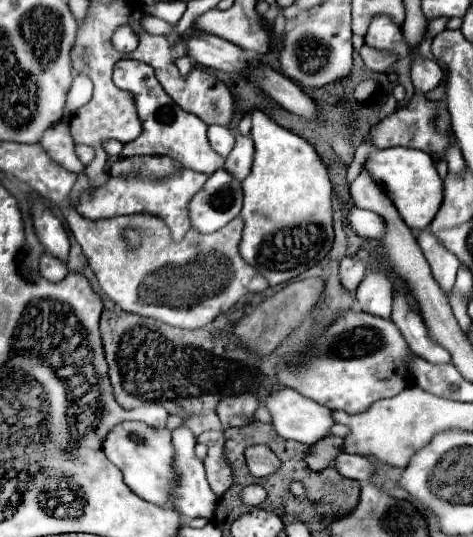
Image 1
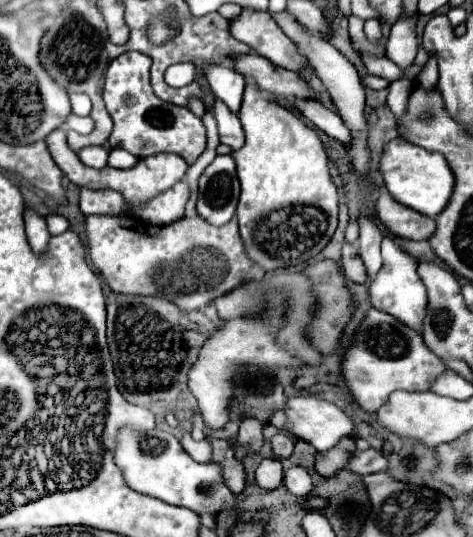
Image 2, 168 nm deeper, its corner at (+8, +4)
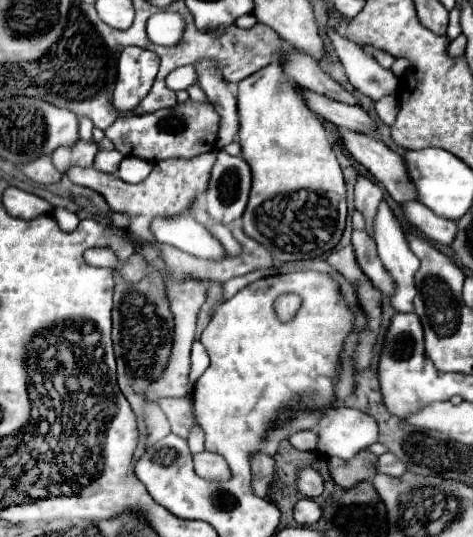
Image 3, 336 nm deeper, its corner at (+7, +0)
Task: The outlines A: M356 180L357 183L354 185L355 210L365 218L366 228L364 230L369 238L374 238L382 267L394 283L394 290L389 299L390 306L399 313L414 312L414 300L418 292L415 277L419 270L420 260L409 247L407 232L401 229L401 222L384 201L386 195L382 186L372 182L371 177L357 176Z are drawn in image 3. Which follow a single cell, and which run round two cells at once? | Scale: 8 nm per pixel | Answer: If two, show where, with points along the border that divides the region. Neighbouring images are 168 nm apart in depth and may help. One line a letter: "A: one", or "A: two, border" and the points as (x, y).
A: two, border (383, 200), (376, 210), (373, 221), (374, 237)

